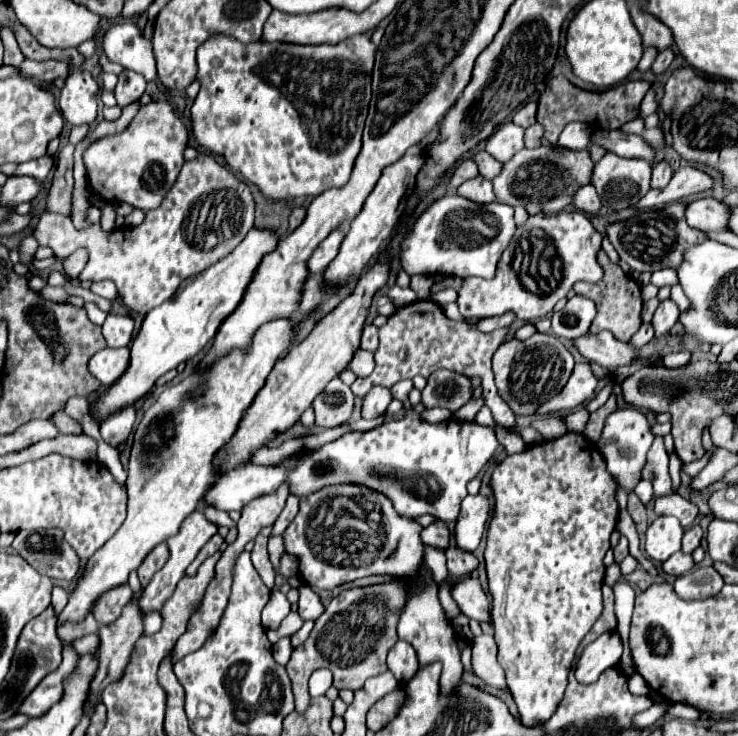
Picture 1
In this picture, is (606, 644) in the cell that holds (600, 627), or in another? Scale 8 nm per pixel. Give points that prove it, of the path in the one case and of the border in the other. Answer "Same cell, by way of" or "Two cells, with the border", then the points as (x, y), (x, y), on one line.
Two cells, with the border (576, 659), (581, 657), (581, 653), (583, 653), (583, 649), (587, 645), (590, 645), (603, 633), (616, 630)

